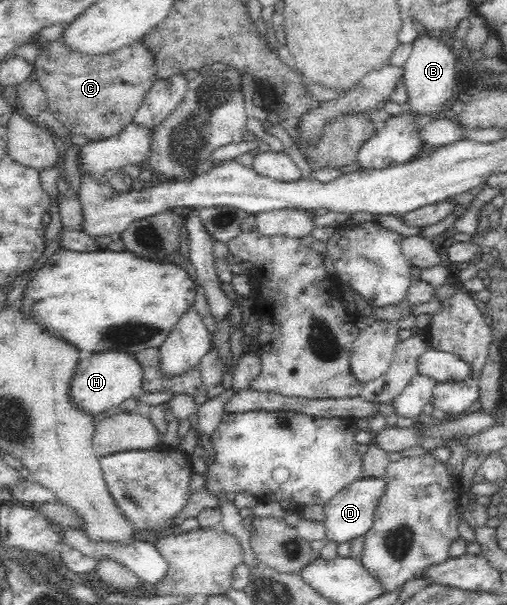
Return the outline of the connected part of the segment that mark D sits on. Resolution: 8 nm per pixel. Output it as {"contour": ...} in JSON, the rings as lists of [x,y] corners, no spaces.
{"contour":[[[360,478],[343,488],[324,506],[325,540],[332,540],[336,545],[351,543],[352,540],[365,536],[373,525],[375,504],[384,490],[383,478]]]}

